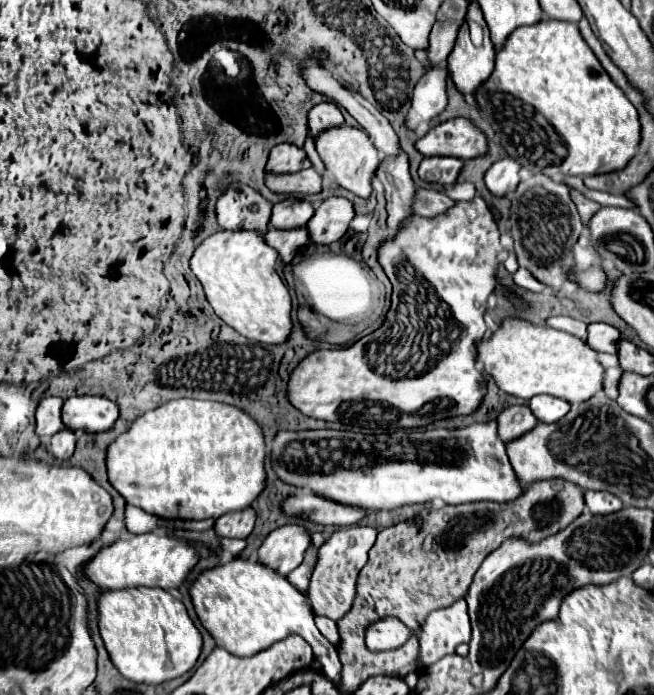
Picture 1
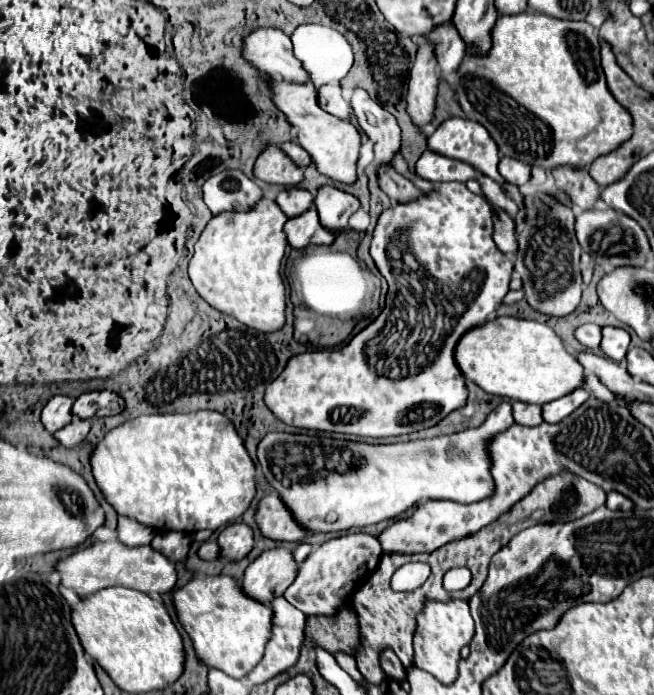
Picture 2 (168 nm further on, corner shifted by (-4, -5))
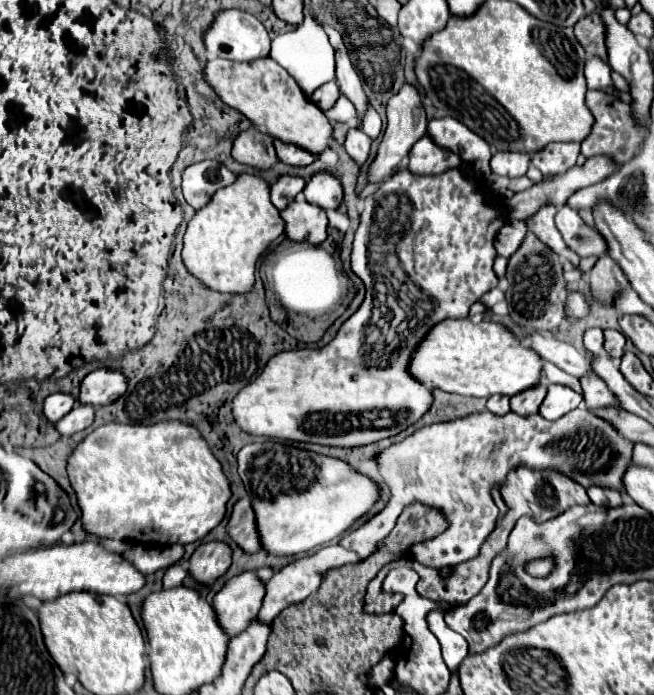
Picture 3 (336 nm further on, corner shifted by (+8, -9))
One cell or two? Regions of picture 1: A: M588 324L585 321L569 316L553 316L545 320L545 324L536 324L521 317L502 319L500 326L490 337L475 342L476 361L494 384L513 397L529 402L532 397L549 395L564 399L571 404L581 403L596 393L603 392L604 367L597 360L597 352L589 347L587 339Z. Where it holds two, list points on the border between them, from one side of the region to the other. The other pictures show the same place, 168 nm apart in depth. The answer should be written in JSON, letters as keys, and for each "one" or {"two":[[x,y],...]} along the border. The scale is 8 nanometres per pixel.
{"A":{"two":[[544,324],[564,331],[584,340]]}}

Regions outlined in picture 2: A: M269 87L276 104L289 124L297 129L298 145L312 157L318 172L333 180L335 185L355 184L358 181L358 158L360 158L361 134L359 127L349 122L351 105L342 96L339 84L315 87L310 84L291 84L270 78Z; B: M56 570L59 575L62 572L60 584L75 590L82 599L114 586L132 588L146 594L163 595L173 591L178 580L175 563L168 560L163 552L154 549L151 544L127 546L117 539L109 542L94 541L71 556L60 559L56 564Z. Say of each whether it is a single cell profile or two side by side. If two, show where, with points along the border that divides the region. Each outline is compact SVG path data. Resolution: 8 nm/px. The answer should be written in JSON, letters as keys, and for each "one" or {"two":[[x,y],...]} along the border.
{"A":{"two":[[318,88],[316,90],[317,103],[329,113],[347,119]]},"B":"one"}

